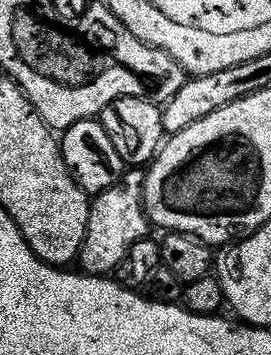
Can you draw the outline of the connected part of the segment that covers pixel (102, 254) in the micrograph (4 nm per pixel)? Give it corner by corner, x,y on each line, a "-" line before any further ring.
132,167
110,188
103,189
89,200
86,235
78,254
79,268
85,273
111,274
118,263
122,263
126,251
149,233
150,222
144,213
144,173

